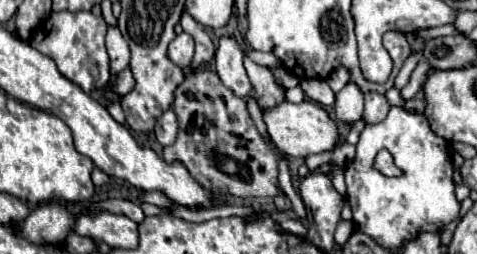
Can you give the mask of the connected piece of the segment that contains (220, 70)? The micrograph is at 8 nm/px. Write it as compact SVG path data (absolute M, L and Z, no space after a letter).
M221 37L215 53L215 71L221 83L233 91L233 95L245 99L251 93L251 83L243 67L243 49L233 37Z

